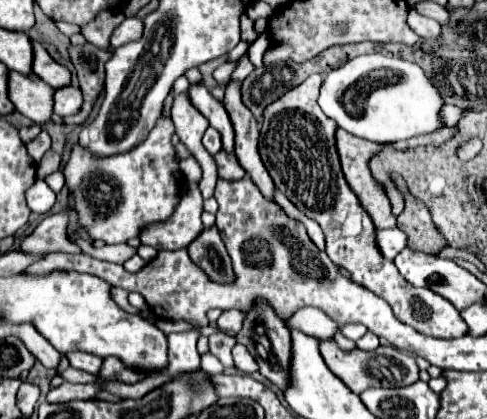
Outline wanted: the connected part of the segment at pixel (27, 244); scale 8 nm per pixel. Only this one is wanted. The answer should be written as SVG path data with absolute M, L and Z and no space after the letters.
M68 196L66 210L46 216L36 230L20 244L20 250L26 252L40 252L40 254L52 254L52 252L80 253L81 249L74 243L66 242L66 228L68 228L68 212L74 210L74 196Z

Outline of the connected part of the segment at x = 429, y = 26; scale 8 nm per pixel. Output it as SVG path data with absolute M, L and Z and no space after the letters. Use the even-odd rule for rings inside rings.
M412 10L410 16L408 16L408 24L410 24L410 28L414 28L414 32L416 32L418 36L422 36L422 38L438 40L438 38L442 36L442 28L440 28L440 24L438 24L436 20L426 18L426 16L420 16L420 14L416 14L414 10Z

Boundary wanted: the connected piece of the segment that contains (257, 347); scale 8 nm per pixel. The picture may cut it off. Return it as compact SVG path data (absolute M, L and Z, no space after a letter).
M270 308L262 312L246 312L246 320L244 320L242 330L236 334L236 342L248 348L248 352L254 356L256 364L260 366L260 374L264 378L268 378L280 390L286 390L290 386L290 356L292 356L290 332L284 326L284 322L278 320L274 312L270 312Z

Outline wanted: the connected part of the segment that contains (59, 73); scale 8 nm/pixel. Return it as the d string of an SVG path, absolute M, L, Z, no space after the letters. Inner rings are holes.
M34 44L34 74L38 74L52 88L66 88L72 82L72 74L66 66L52 60L52 56L40 46Z

